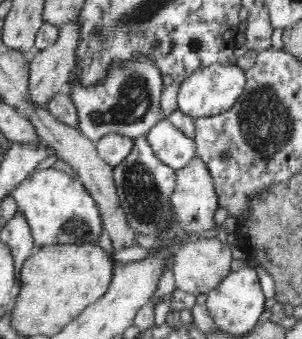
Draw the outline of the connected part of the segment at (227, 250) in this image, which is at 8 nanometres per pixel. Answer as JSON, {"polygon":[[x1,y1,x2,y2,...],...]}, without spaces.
{"polygon":[[199,238,179,249,173,275,176,286,192,294,208,293,231,271,233,250,221,238]]}

